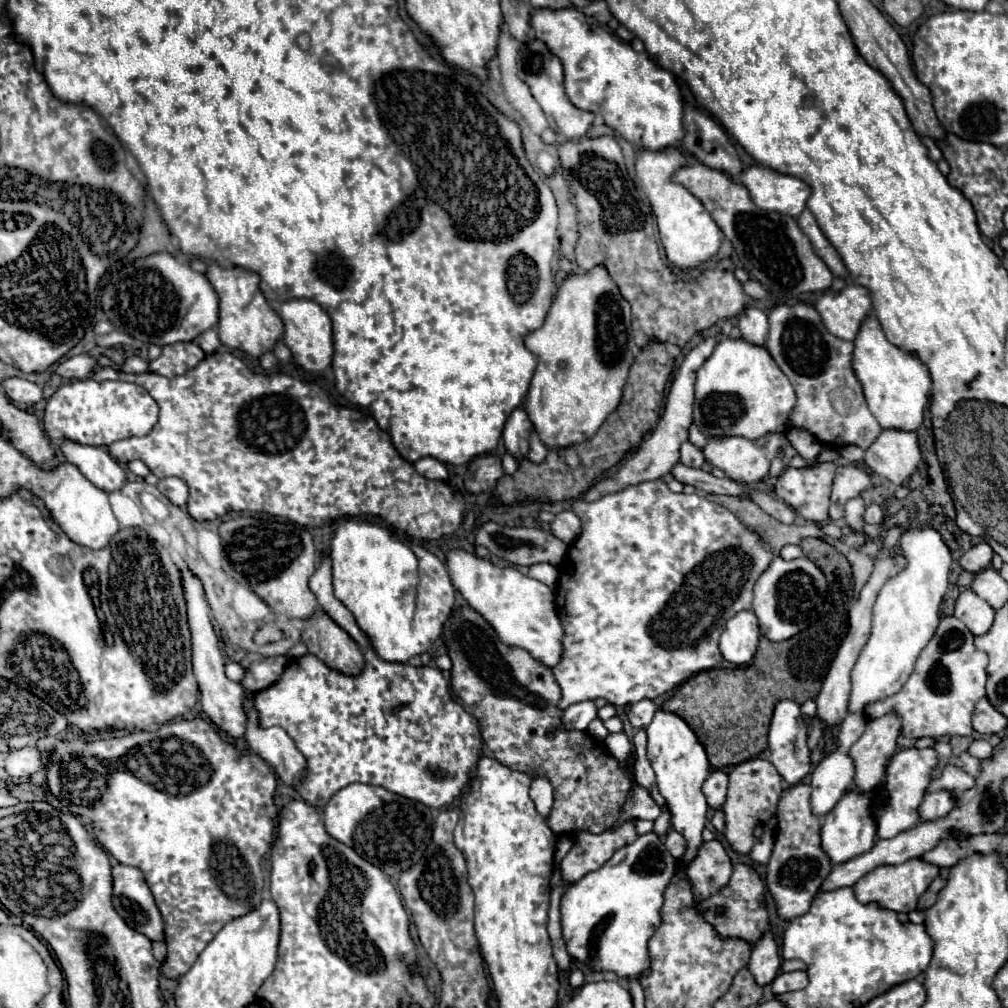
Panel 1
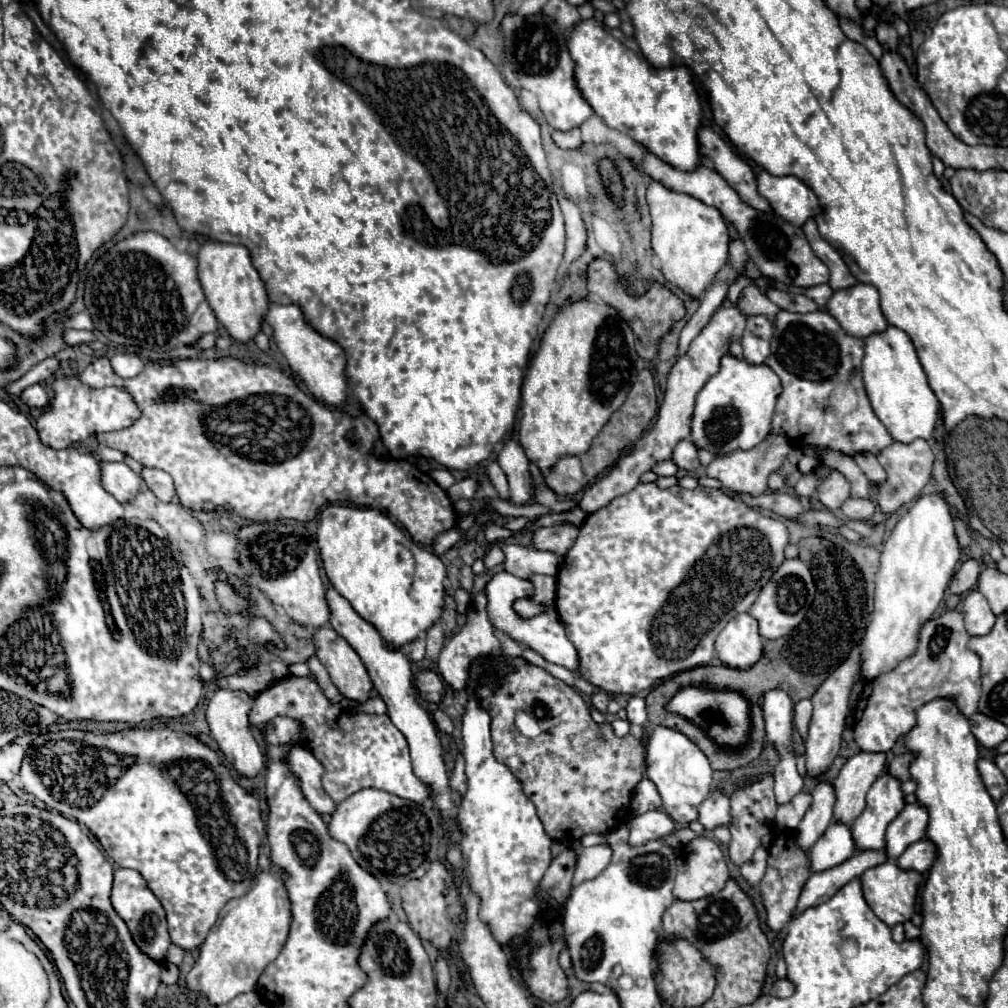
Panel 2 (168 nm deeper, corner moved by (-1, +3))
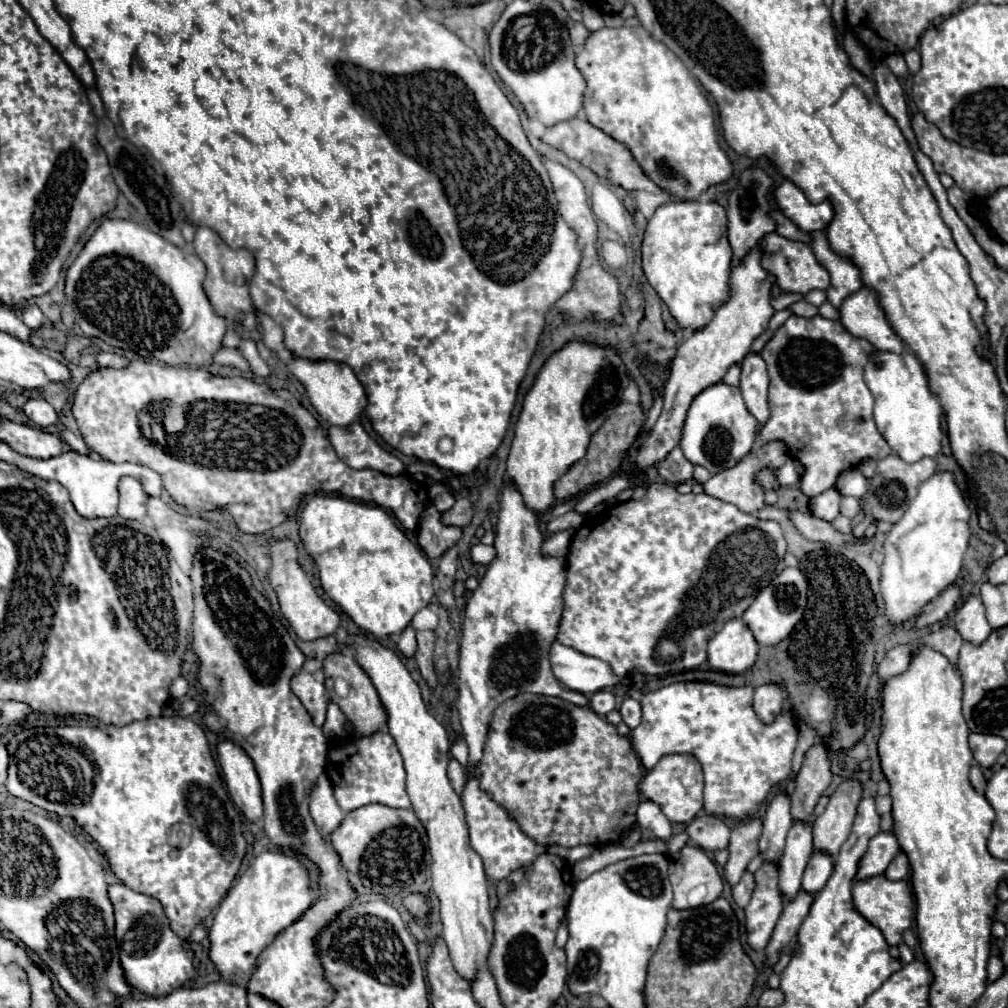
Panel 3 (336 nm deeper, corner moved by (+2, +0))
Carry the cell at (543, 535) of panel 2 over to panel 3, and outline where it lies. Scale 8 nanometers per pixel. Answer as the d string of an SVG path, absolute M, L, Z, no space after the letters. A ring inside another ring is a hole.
M569 510L567 514L549 520L547 532L553 534L553 532L559 532L559 530L577 530L583 524L583 520L585 520L583 514L579 514L577 510Z

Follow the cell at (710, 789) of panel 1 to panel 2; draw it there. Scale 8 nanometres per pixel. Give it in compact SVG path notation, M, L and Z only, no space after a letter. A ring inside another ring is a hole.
M720 789L712 791L700 805L698 821L706 829L714 829L718 825L728 825L730 823L730 799L726 797L726 793L722 793Z

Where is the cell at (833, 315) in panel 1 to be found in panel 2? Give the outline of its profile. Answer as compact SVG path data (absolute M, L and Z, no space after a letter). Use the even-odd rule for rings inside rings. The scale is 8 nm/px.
M856 283L854 287L834 291L826 311L852 337L868 337L886 329L886 317L880 311L880 295L874 285Z

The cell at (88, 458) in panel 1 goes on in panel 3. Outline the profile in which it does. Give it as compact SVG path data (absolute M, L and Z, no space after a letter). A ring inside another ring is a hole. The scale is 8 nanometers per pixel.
M123 478L119 484L119 516L127 520L143 520L147 514L149 496L143 492L139 480Z

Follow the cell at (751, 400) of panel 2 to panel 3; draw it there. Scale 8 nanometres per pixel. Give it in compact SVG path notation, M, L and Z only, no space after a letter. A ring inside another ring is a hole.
M719 382L703 390L691 402L679 446L691 464L703 466L711 474L717 474L733 468L743 456L747 456L755 444L755 438L755 418L747 412L739 388Z

